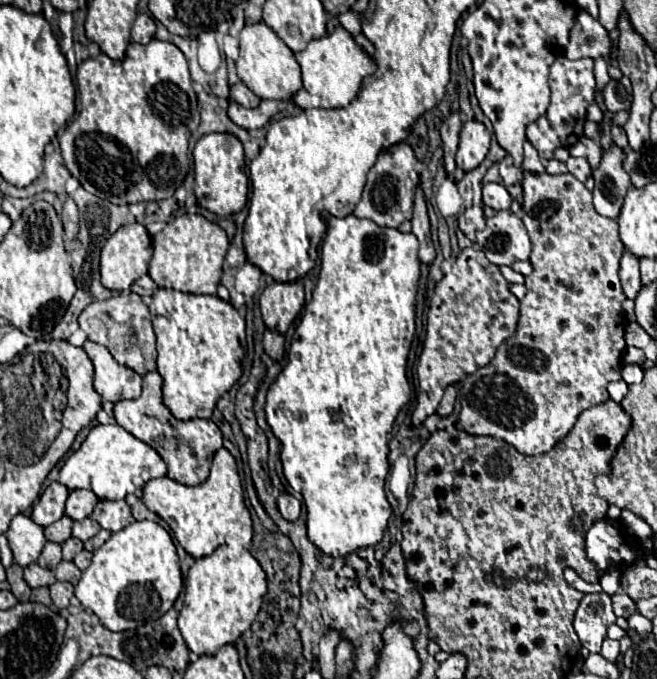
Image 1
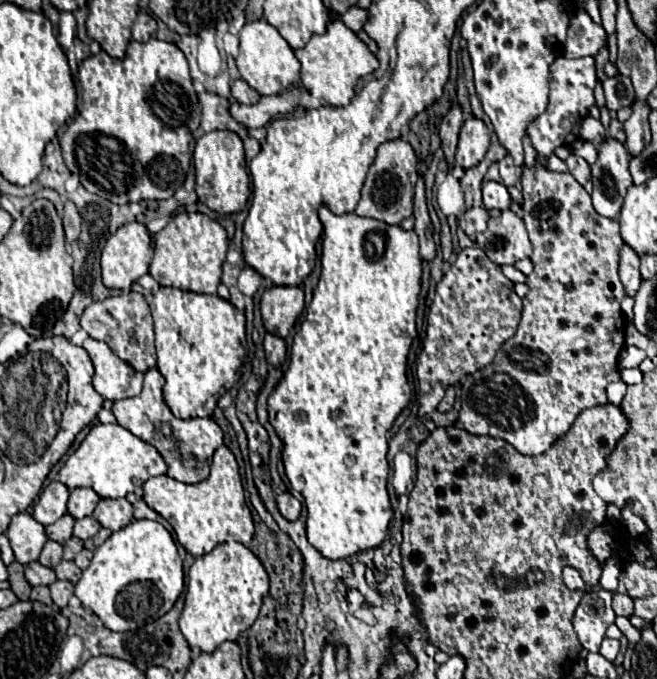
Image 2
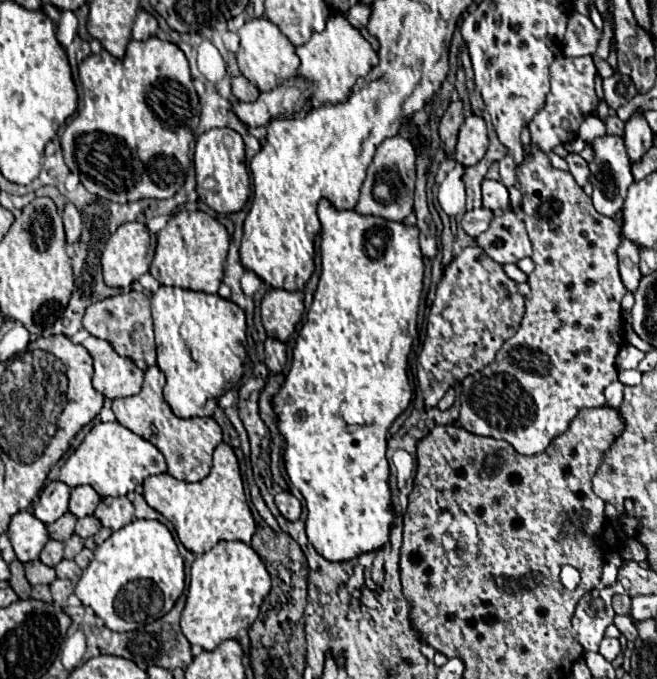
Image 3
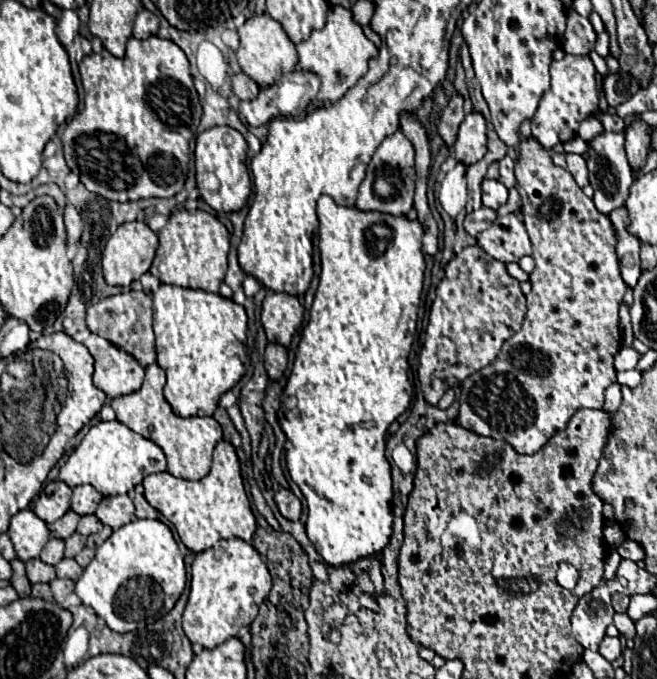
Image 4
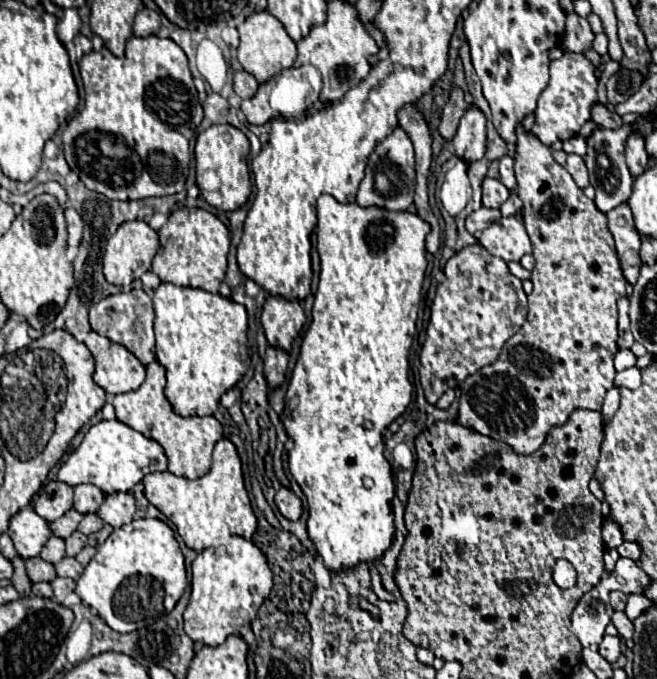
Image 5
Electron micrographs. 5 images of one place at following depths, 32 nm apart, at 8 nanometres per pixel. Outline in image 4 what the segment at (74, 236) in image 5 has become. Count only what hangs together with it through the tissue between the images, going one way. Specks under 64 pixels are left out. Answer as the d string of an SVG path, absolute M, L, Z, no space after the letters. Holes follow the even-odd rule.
M66 204L66 208L64 208L64 224L66 224L66 232L68 232L68 244L76 244L82 234L82 218L80 218L78 210L70 204Z

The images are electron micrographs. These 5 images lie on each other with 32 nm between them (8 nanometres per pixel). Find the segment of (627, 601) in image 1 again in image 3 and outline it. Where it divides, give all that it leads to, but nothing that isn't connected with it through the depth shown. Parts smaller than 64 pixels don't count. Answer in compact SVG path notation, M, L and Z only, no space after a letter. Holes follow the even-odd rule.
M614 594L614 600L612 600L614 612L628 616L630 614L630 602L632 602L632 598L628 594Z

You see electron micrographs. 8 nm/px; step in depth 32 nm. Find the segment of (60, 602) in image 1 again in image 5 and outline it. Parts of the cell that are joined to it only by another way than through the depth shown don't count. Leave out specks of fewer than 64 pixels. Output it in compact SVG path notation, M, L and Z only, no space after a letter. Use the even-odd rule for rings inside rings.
M54 578L50 584L52 584L52 590L54 590L54 600L56 602L64 602L66 594L70 594L76 586L76 582L70 580L70 578Z

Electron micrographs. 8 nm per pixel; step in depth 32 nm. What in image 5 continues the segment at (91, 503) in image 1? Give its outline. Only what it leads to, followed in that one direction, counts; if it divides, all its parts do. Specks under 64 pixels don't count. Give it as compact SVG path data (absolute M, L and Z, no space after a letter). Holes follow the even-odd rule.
M80 484L74 488L74 510L78 510L80 514L90 514L96 512L98 506L102 504L104 494L92 486L92 484Z

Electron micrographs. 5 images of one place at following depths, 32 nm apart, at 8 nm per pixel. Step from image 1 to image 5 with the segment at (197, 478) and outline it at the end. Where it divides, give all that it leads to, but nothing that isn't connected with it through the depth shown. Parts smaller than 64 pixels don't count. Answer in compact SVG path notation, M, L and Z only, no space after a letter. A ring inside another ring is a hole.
M158 362L148 364L146 380L138 390L118 394L112 398L116 418L120 422L128 424L130 428L138 430L146 438L156 440L164 448L164 452L168 456L168 472L190 478L190 480L202 478L204 474L208 474L208 470L212 466L212 450L214 450L214 444L222 438L222 426L214 416L204 416L204 418L178 416L164 396L164 384L166 384L164 368Z

